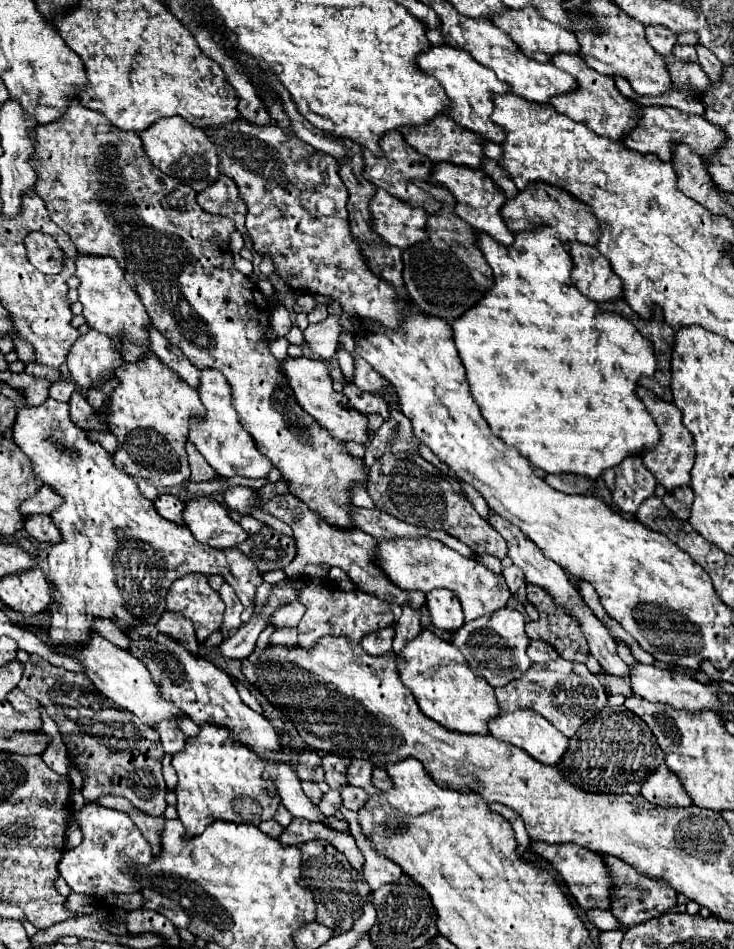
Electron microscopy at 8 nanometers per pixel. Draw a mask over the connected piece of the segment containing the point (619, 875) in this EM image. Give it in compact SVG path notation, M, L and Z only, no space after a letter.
M605 858L607 866L611 868L611 872L615 874L615 888L613 888L613 914L615 918L621 922L621 926L629 928L635 926L639 922L651 920L655 916L661 916L665 912L669 912L671 908L675 908L677 904L677 892L673 888L669 888L663 880L651 880L651 878L643 878L641 874L637 874L631 866L627 866L625 862L617 860L617 858Z

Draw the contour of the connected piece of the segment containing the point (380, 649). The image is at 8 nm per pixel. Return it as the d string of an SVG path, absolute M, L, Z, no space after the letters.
M381 628L379 632L371 632L371 636L365 636L361 640L361 646L367 654L385 654L387 650L391 650L393 636L395 632L391 632L391 628Z

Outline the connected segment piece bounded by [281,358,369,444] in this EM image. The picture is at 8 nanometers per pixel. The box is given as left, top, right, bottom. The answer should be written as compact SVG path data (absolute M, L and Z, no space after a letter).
M287 358L281 364L281 368L291 382L291 388L295 392L299 406L305 412L309 412L323 428L326 428L341 442L357 442L357 444L367 442L367 436L369 436L367 416L357 412L355 408L351 408L349 400L343 396L343 392L335 392L331 376L329 376L329 368L323 362L309 360L309 358L295 358L295 360Z

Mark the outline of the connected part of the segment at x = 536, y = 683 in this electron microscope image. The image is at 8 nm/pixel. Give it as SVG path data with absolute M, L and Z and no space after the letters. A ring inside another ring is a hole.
M557 658L551 664L543 664L543 666L541 664L531 666L523 674L521 680L509 682L503 688L495 688L495 696L499 700L501 712L515 712L521 708L535 710L543 718L547 718L555 728L559 728L567 738L575 736L579 726L585 724L595 712L603 710L607 704L605 688L599 684L599 680L593 674L589 674L587 666L579 664L579 662L569 662L565 658ZM557 672L561 672L563 676ZM581 674L585 674L585 676L581 676Z

